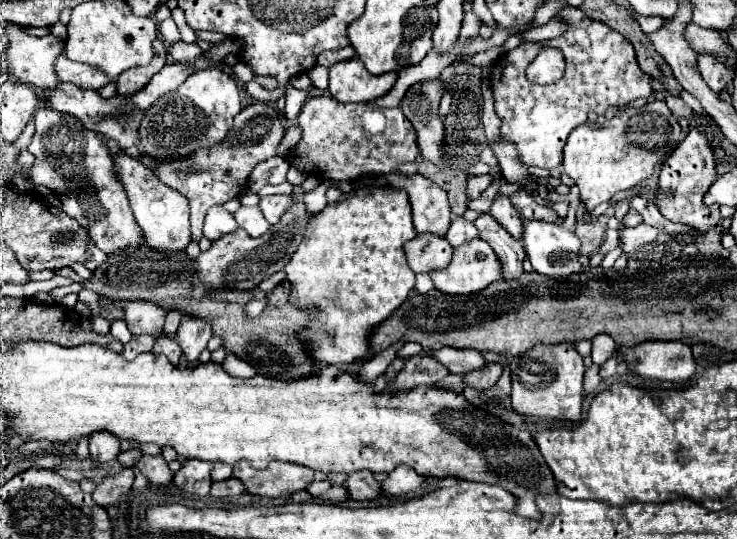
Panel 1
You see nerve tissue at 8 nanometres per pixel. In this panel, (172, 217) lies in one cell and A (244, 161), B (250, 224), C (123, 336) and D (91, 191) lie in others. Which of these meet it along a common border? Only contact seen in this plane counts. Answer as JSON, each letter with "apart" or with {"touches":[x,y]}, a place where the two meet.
{"A":{"touches":[172,189]},"B":"apart","C":"apart","D":{"touches":[127,198]}}

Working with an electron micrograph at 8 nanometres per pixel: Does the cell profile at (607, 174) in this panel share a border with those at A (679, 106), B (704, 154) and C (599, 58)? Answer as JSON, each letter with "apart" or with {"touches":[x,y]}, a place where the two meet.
{"A":{"touches":[672,112]},"B":{"touches":[674,148]},"C":{"touches":[566,139]}}

